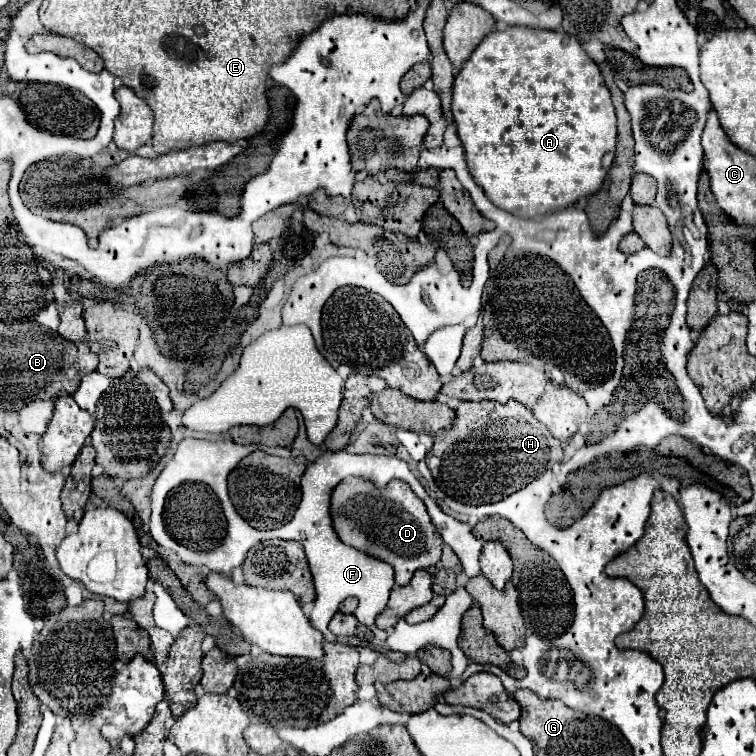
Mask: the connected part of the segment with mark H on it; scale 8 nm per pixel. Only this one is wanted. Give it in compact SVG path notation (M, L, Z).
M464 400L456 410L456 420L450 430L444 430L434 438L434 446L426 456L426 464L434 476L436 486L464 504L490 504L502 500L504 496L512 496L512 492L520 492L520 488L528 488L532 480L538 480L554 466L554 436L546 426L542 426L534 412L516 400L506 404L480 400L468 402Z

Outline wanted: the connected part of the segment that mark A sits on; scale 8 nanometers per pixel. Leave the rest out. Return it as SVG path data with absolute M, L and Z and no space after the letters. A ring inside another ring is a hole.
M506 26L504 30L494 30L490 32L480 46L476 46L476 50L472 52L472 56L462 64L460 72L454 78L454 88L452 88L452 114L454 114L454 122L456 122L456 130L458 136L462 140L464 152L466 152L466 162L468 162L468 172L472 174L472 178L476 180L476 184L480 184L480 188L484 190L486 198L500 206L502 210L520 216L520 218L534 218L534 216L542 216L546 212L552 210L560 210L566 206L572 206L572 202L578 202L578 198L594 194L608 168L612 166L614 160L614 148L616 148L616 114L614 114L614 106L610 100L610 92L604 84L602 72L596 66L596 62L582 50L580 42L566 34L566 32L556 32L556 30L542 30L542 28L528 28L528 26Z

